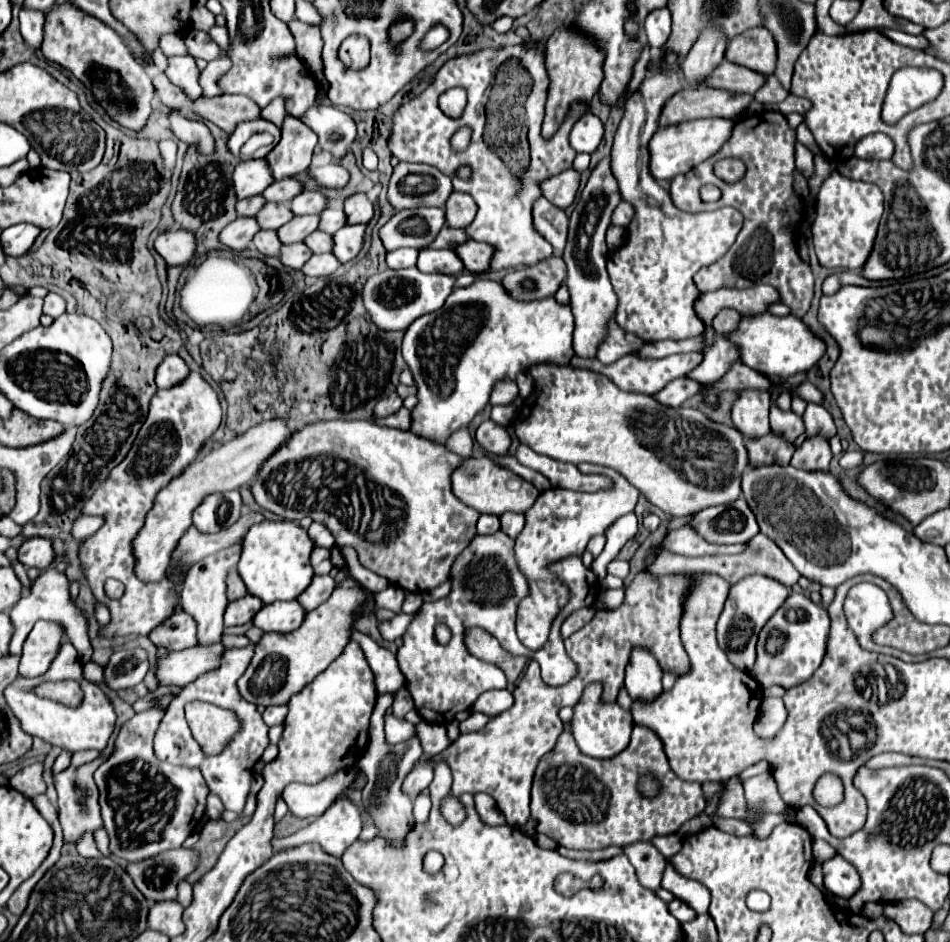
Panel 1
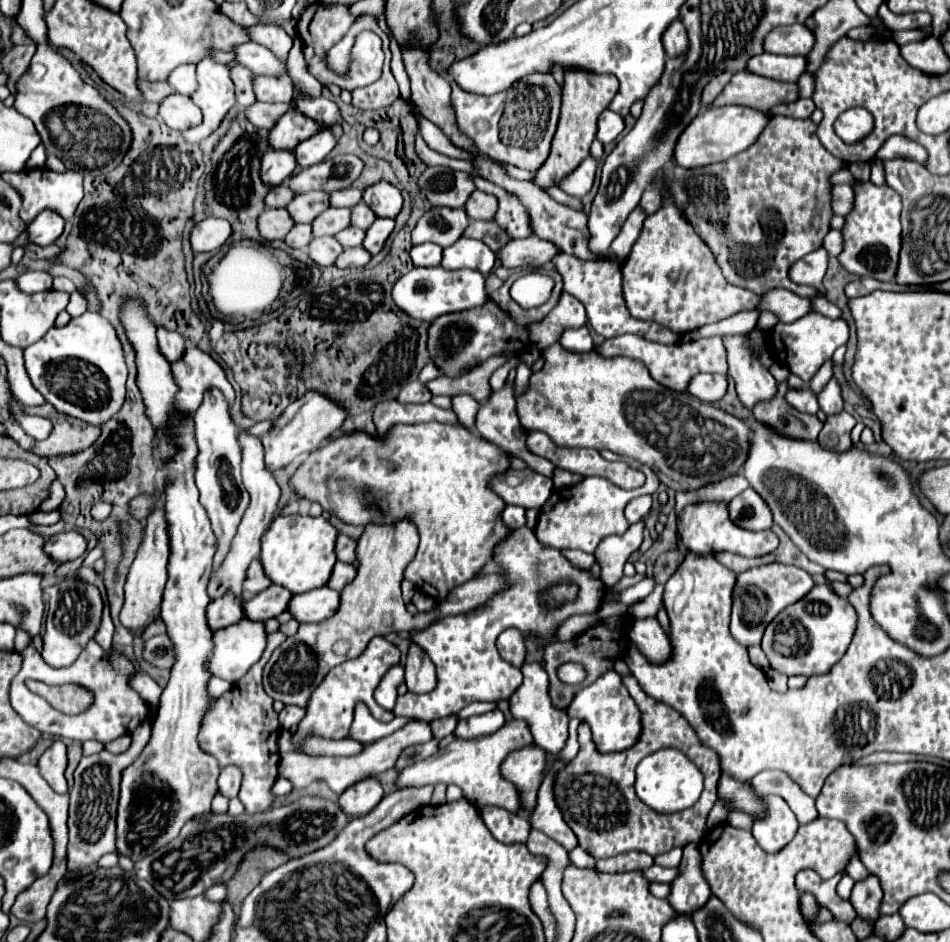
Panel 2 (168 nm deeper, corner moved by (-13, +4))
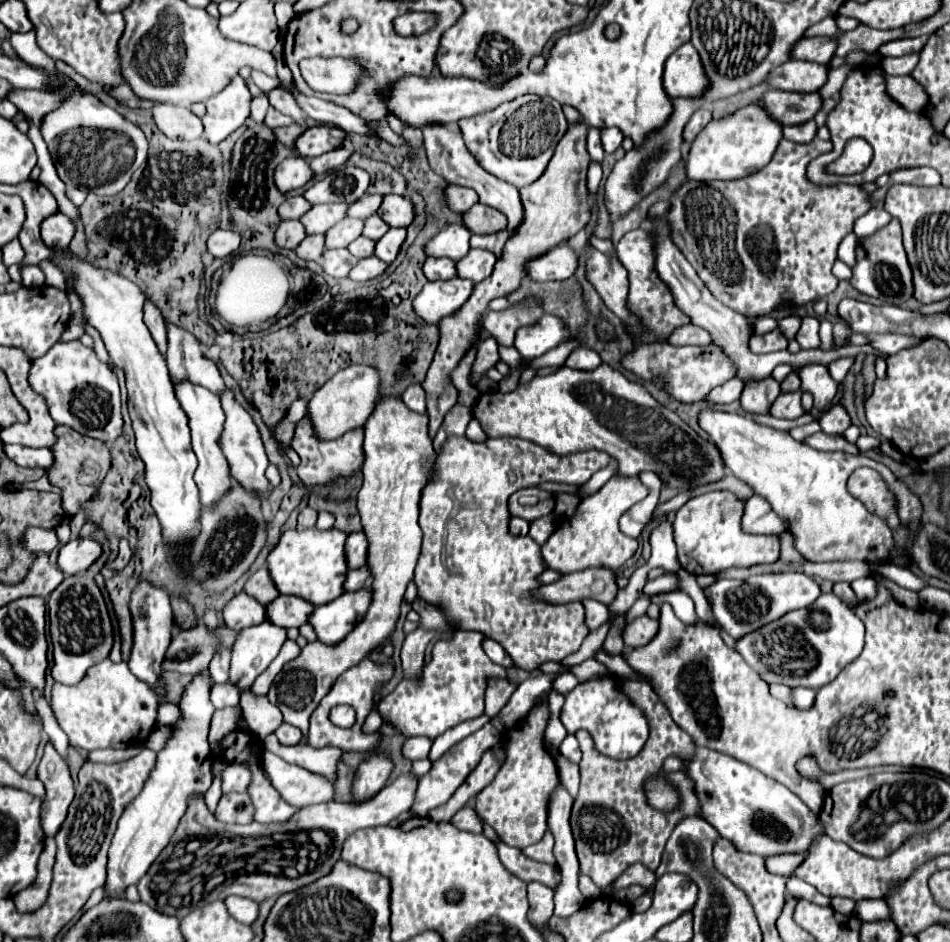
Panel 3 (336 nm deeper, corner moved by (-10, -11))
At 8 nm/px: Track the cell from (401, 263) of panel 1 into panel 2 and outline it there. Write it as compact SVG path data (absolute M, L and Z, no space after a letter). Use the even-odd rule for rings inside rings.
M421 243L411 249L413 265L417 267L437 267L443 259L443 247L435 243Z

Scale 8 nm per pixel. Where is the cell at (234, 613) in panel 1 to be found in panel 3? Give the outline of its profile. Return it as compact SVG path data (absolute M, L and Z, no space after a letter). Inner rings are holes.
M278 596L266 606L266 620L278 628L298 628L308 622L314 606L298 596Z

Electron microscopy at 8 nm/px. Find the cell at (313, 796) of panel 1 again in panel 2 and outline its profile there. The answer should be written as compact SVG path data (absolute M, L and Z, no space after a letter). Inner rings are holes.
M411 721L407 723L403 729L391 733L389 737L383 737L375 743L371 743L367 749L363 749L359 755L353 757L307 757L307 755L297 752L289 752L280 755L278 776L290 780L294 787L306 787L315 781L321 779L325 781L335 793L343 793L343 789L355 785L355 781L369 777L369 775L377 775L381 771L393 769L395 761L399 759L399 755L403 753L403 749L411 747L411 745L419 745L419 743L427 743L433 739L431 727L429 723L423 721Z

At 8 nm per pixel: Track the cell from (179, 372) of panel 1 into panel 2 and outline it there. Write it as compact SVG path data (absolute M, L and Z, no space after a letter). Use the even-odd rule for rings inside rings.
M157 327L157 339L159 339L159 347L163 349L163 355L167 357L169 363L177 361L179 357L183 357L183 349L185 349L185 339L175 333L169 331L165 327Z

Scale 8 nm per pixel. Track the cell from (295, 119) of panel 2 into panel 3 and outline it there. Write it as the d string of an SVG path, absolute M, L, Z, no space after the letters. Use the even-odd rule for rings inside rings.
M322 124L312 126L312 128L306 128L306 132L302 132L300 138L294 140L292 150L298 156L314 158L314 156L330 152L334 148L340 148L344 136L346 136L346 132L340 128L330 128L330 126L322 126Z

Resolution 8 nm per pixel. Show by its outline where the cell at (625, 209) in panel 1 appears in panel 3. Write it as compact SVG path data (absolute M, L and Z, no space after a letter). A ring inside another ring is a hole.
M814 138L808 144L780 140L776 156L752 176L744 180L716 180L716 182L684 182L672 196L664 220L672 224L672 238L682 250L686 260L694 266L706 288L728 308L748 318L768 316L784 304L804 306L820 300L836 290L838 280L832 274L836 250L840 240L852 232L854 220L866 214L876 204L868 202L868 192L860 186L834 184L816 186L808 180L806 168L814 158L830 152L832 142Z

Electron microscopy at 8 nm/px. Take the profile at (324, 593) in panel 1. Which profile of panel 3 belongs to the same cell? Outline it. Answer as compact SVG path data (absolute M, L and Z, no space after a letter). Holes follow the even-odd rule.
M366 566L360 568L360 570L350 570L348 572L348 580L344 582L344 592L356 592L356 590L360 590L364 586L366 578L370 578L370 572L368 572Z

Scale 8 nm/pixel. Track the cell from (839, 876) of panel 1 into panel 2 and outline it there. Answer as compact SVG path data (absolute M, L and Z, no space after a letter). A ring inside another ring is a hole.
M871 875L865 881L855 883L849 901L851 901L851 905L855 907L855 911L861 919L875 923L881 917L881 913L879 913L881 899L883 899L883 891L881 891L879 879Z

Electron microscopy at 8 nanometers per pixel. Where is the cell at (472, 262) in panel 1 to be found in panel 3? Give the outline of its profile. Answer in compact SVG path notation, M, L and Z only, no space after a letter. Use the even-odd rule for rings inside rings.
M568 246L552 248L550 252L526 262L526 276L534 282L566 280L578 266L578 254Z

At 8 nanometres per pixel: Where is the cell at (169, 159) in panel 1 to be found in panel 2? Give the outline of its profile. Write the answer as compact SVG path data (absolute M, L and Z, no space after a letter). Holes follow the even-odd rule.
M207 59L197 65L197 81L199 91L191 99L203 111L203 121L185 135L187 141L201 141L211 135L221 125L227 111L235 105L231 65Z

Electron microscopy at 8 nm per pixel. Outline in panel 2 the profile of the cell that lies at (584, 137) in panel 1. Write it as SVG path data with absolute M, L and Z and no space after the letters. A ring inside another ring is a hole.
M605 109L599 115L599 131L597 131L597 139L607 145L611 141L615 141L619 137L619 133L623 131L623 117L619 117L617 113L611 113L609 109Z

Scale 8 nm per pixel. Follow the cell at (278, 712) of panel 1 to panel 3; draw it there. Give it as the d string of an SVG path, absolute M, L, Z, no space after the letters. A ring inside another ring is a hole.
M286 722L276 730L276 736L278 736L278 740L280 740L282 744L288 744L288 746L298 744L300 738L302 738L300 730L298 730L296 726L292 726L292 724L286 724Z

